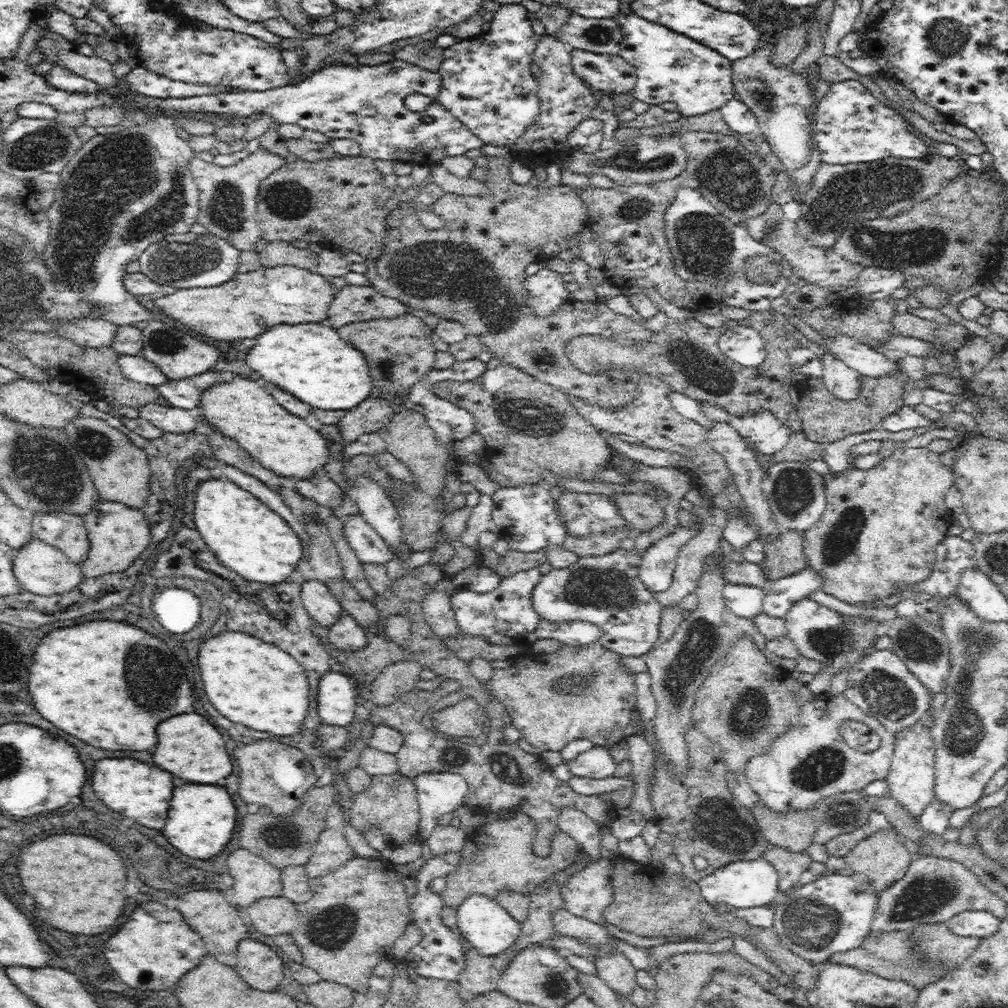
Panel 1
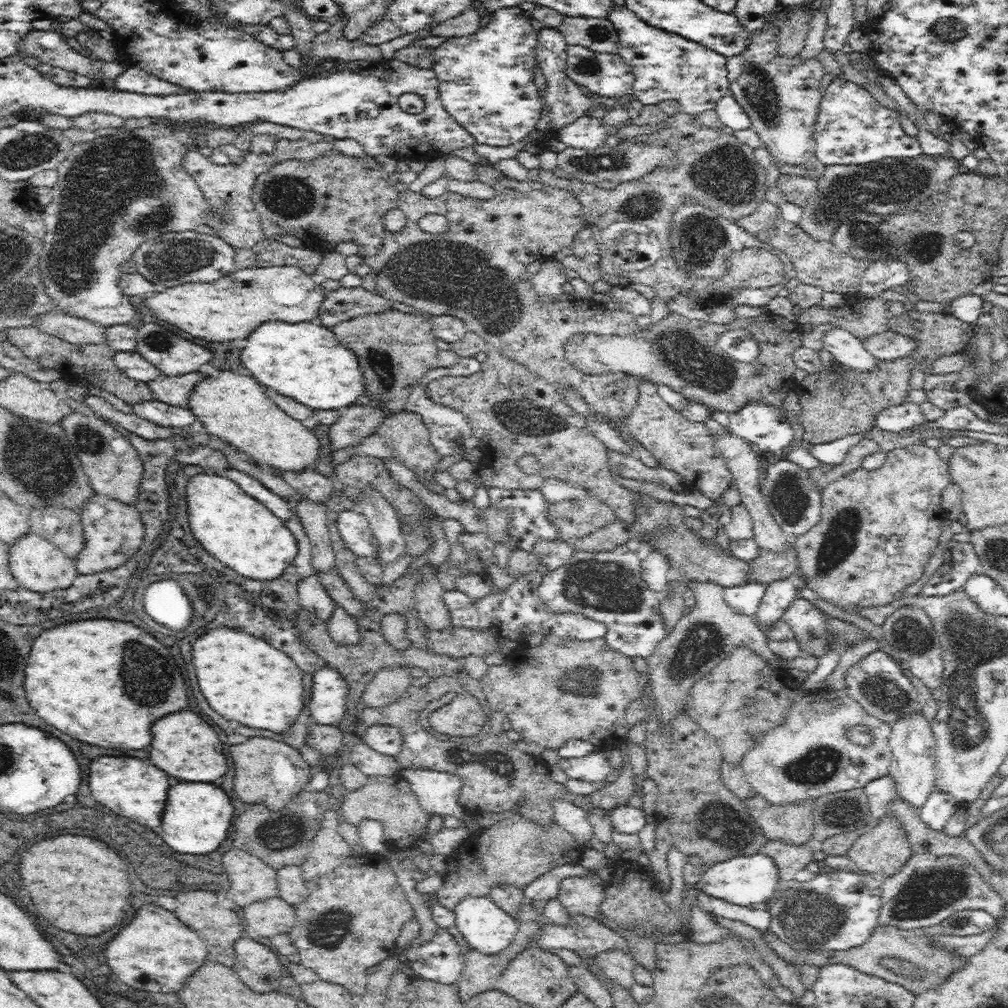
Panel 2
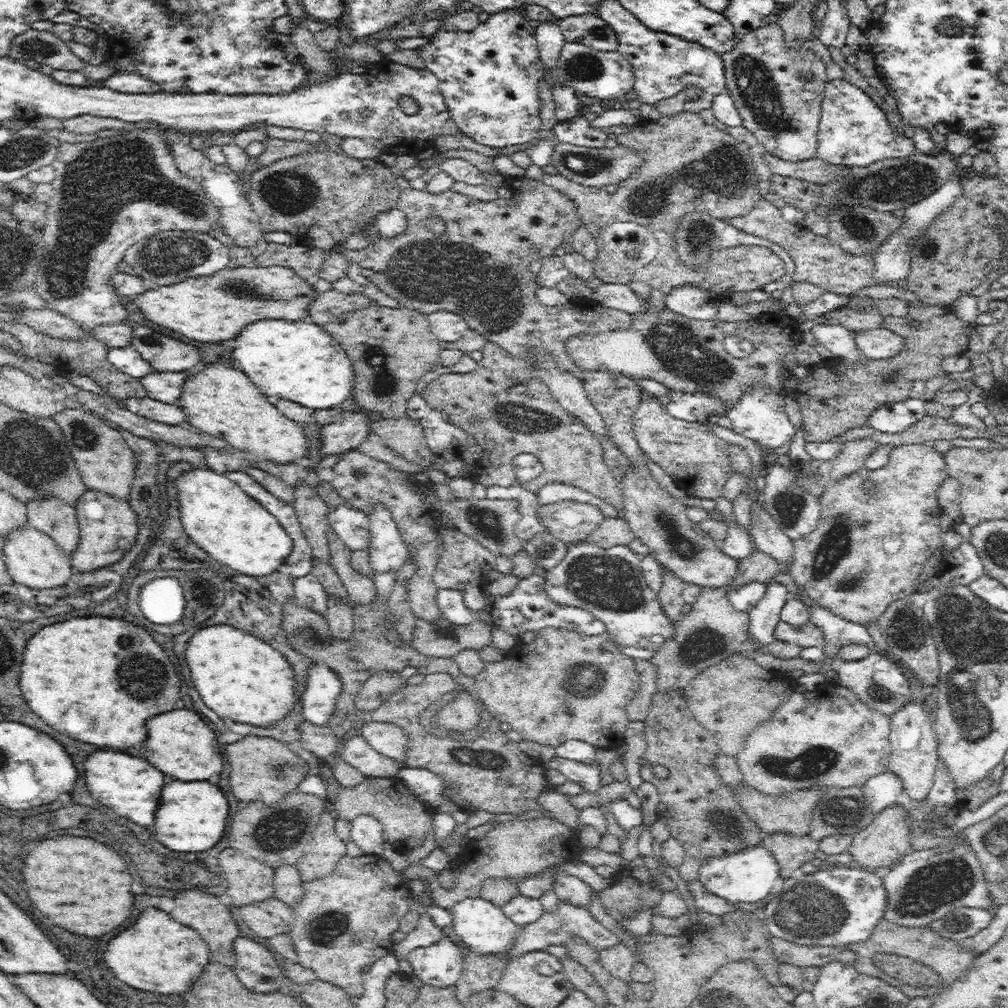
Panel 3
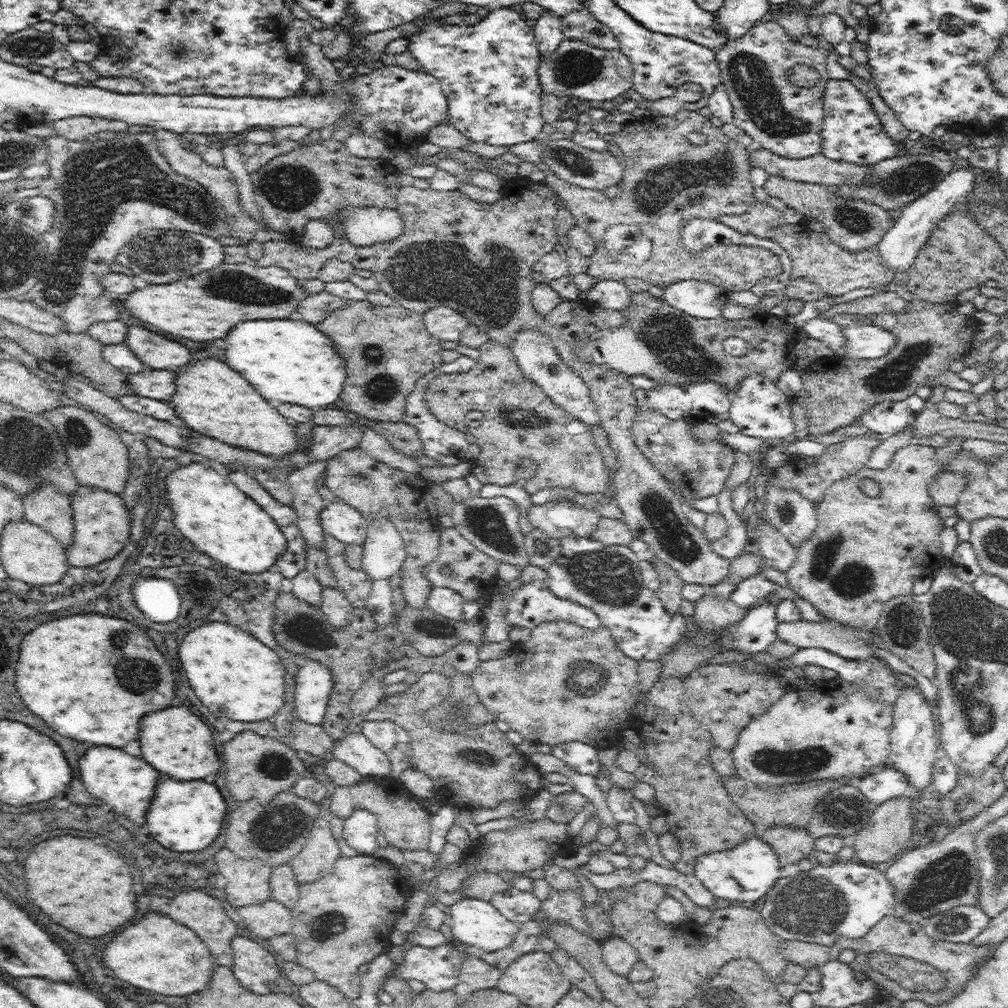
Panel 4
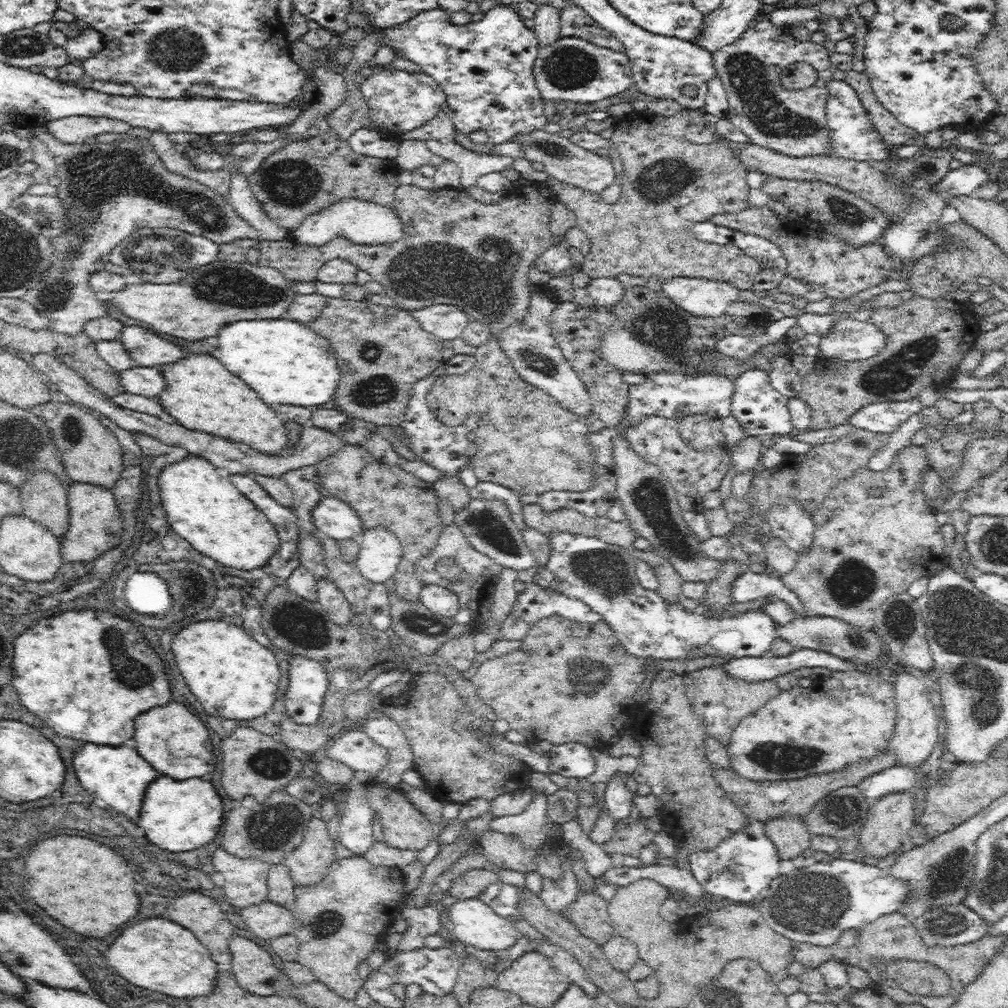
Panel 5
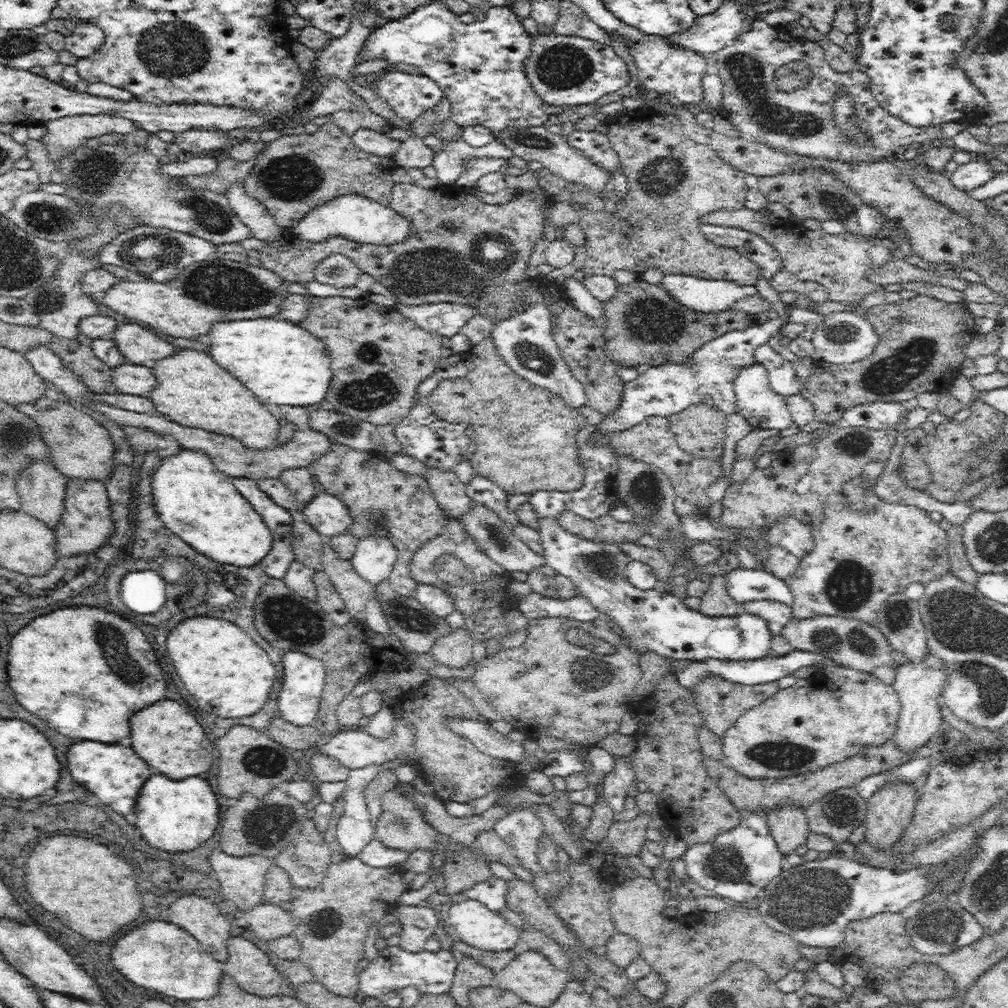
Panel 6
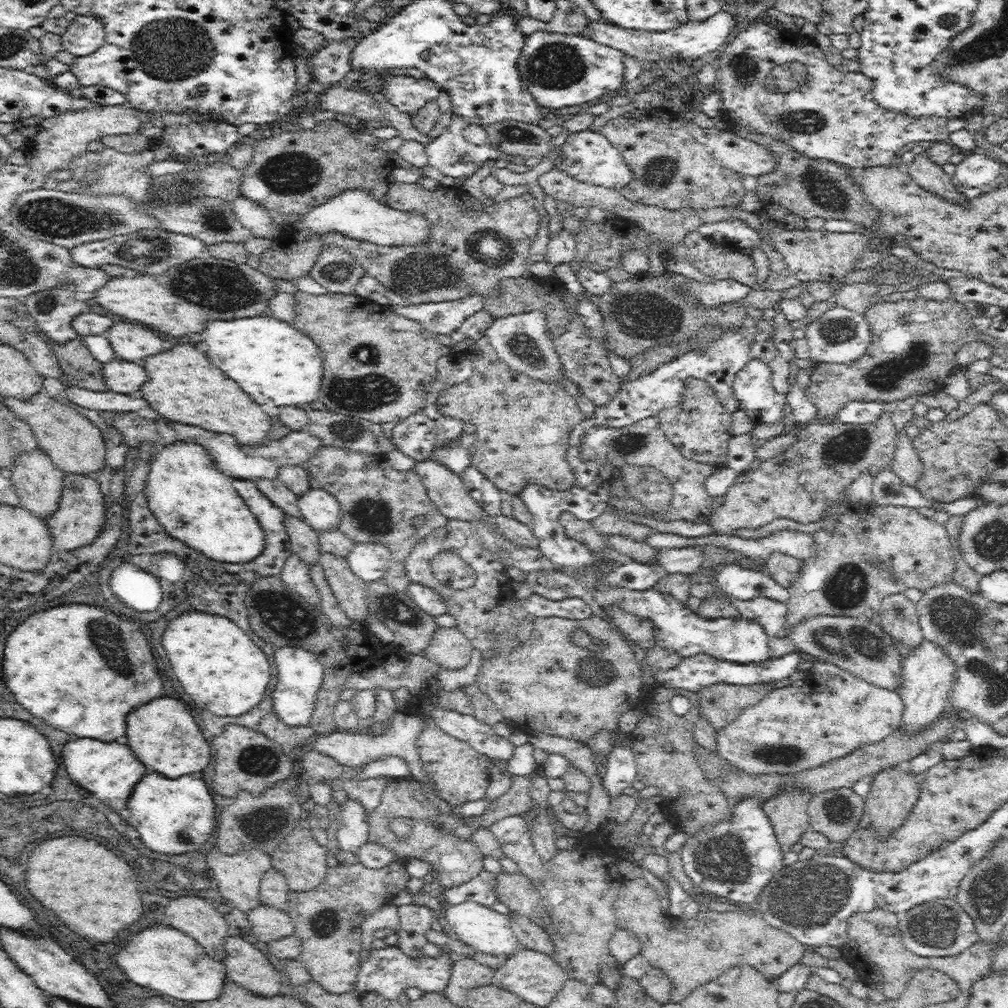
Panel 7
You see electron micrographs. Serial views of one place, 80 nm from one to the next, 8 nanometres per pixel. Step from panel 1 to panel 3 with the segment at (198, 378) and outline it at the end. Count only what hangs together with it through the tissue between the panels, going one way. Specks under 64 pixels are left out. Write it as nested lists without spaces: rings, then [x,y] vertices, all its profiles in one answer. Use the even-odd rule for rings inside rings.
[[[152,370],[138,378],[138,382],[146,397],[176,405],[179,393],[182,392],[183,381],[187,376],[186,370],[180,372]]]

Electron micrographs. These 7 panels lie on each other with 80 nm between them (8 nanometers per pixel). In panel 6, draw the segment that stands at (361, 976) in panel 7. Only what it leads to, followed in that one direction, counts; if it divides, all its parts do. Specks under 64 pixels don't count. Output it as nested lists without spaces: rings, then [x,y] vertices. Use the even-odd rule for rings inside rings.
[[[387,946],[378,950],[374,958],[370,958],[366,968],[358,972],[358,990],[360,995],[377,996],[388,1006],[398,1006],[403,1002],[401,990],[406,987],[417,988],[422,994],[448,993],[455,972],[456,961],[450,951],[440,949],[432,953],[422,951],[411,953],[399,946]]]

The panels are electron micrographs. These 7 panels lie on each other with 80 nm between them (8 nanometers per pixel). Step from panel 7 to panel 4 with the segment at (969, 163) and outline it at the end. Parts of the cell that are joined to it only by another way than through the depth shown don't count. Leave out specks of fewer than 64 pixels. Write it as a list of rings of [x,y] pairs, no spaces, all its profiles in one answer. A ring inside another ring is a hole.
[[[968,166],[954,167],[932,190],[925,192],[916,200],[912,200],[902,207],[903,213],[888,228],[878,245],[884,261],[890,265],[892,270],[896,272],[909,271],[921,253],[923,246],[933,236],[934,229],[941,219],[947,216],[953,205],[961,204],[966,198],[972,196],[975,186],[978,185],[977,182],[978,174],[974,170],[970,170]]]

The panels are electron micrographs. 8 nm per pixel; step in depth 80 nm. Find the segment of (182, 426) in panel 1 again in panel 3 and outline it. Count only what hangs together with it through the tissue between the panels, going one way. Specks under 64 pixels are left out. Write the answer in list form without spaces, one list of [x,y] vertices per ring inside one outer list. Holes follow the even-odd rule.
[[[143,395],[142,397],[128,396],[123,401],[123,407],[164,424],[186,423],[186,415],[182,414],[182,409],[178,404],[170,402],[160,402]]]

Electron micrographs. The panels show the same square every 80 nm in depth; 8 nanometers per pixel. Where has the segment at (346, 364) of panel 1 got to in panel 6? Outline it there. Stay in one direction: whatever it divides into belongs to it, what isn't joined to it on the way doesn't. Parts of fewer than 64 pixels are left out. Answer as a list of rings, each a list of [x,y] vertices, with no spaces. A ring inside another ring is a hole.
[[[276,316],[214,322],[208,340],[212,360],[240,380],[264,406],[274,402],[306,407],[320,402],[326,394],[332,376],[326,347],[297,323]]]

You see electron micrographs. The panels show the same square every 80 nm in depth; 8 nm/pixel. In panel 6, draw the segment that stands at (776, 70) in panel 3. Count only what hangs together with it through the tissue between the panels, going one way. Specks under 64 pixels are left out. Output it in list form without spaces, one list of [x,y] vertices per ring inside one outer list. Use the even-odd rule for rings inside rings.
[[[762,17],[755,20],[747,32],[740,33],[737,37],[718,51],[715,55],[719,77],[722,81],[722,94],[720,94],[720,110],[724,116],[737,127],[741,137],[744,139],[759,140],[766,142],[773,148],[786,150],[798,157],[817,161],[836,161],[842,163],[879,163],[880,161],[891,161],[899,156],[901,150],[917,143],[933,140],[937,143],[944,141],[942,121],[918,125],[910,124],[900,117],[893,115],[874,100],[870,88],[870,79],[862,71],[850,71],[846,73],[834,70],[825,55],[821,46],[811,42],[805,37],[800,39],[792,37],[791,40],[784,40],[786,34],[780,36],[776,27],[768,25]],[[802,61],[811,68],[811,80],[809,83],[791,92],[782,92],[774,87],[772,76],[774,71],[782,64]],[[846,95],[850,101],[850,114],[846,116],[846,123],[852,123],[856,132],[849,134],[837,120],[835,104],[839,97]]]

